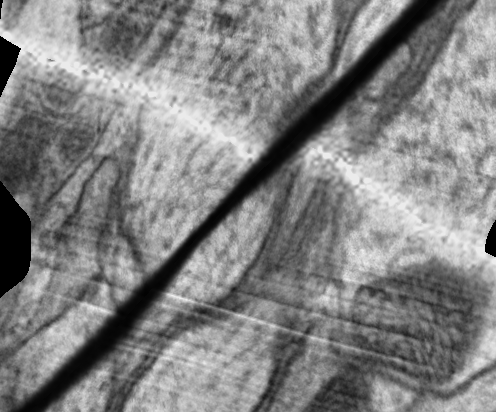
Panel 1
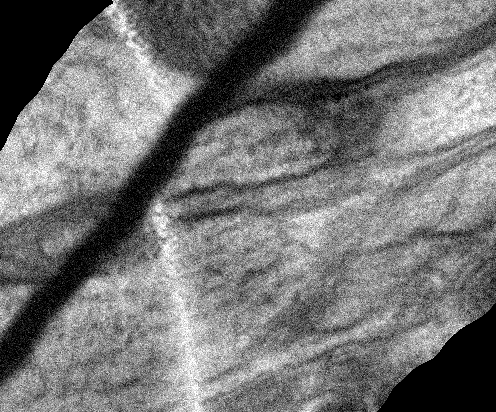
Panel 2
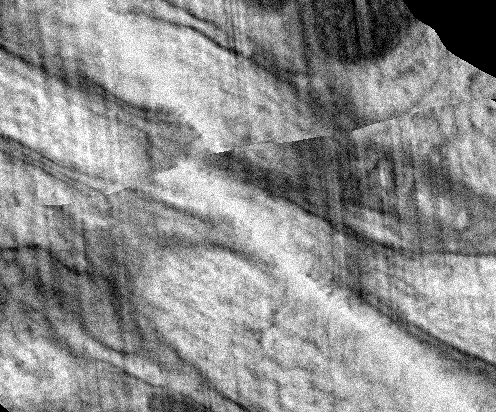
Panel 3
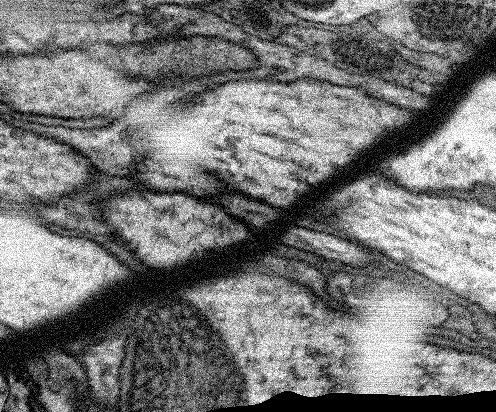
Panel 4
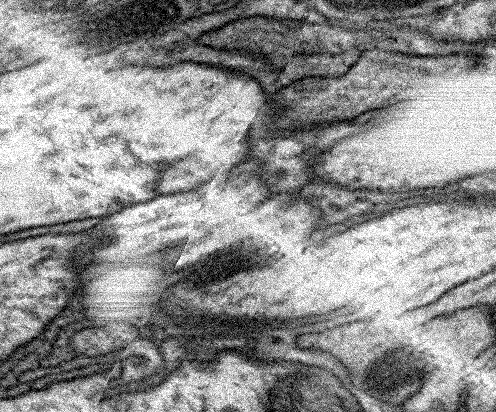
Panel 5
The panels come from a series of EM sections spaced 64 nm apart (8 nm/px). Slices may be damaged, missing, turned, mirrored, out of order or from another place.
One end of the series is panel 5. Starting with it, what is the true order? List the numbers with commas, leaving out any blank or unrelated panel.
5, 3, 2, 4, 1

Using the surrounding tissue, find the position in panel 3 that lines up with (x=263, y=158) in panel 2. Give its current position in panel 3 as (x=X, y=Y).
(x=180, y=183)

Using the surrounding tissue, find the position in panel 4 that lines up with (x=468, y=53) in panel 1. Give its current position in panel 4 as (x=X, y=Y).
(x=457, y=374)

